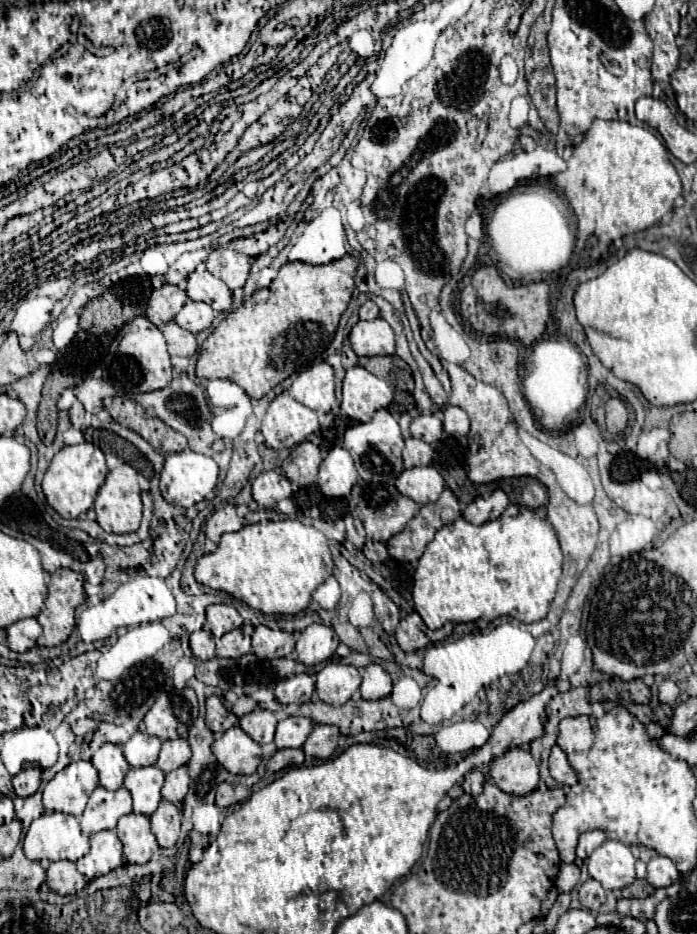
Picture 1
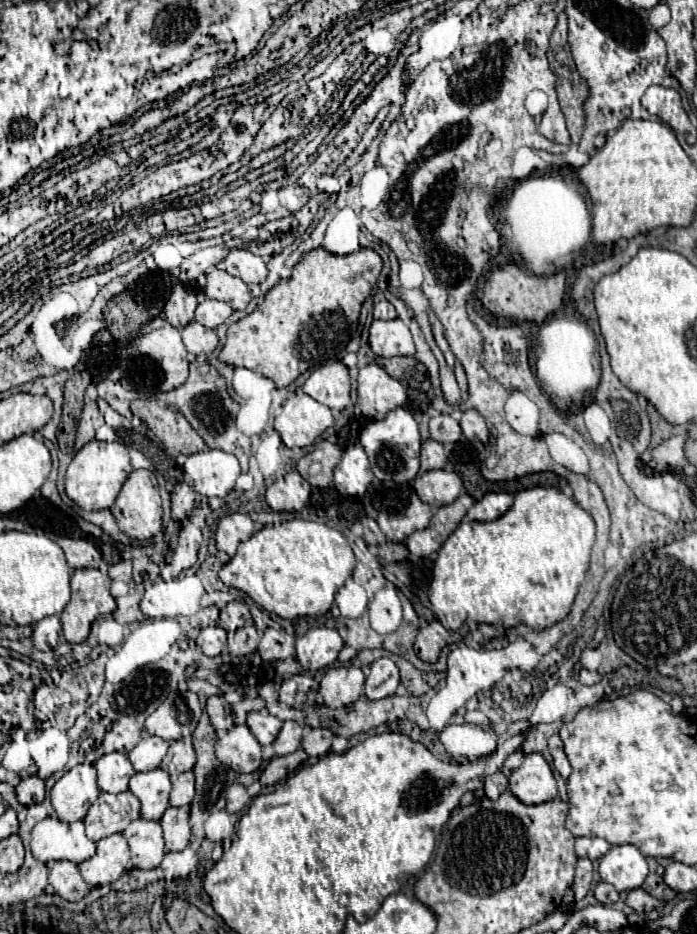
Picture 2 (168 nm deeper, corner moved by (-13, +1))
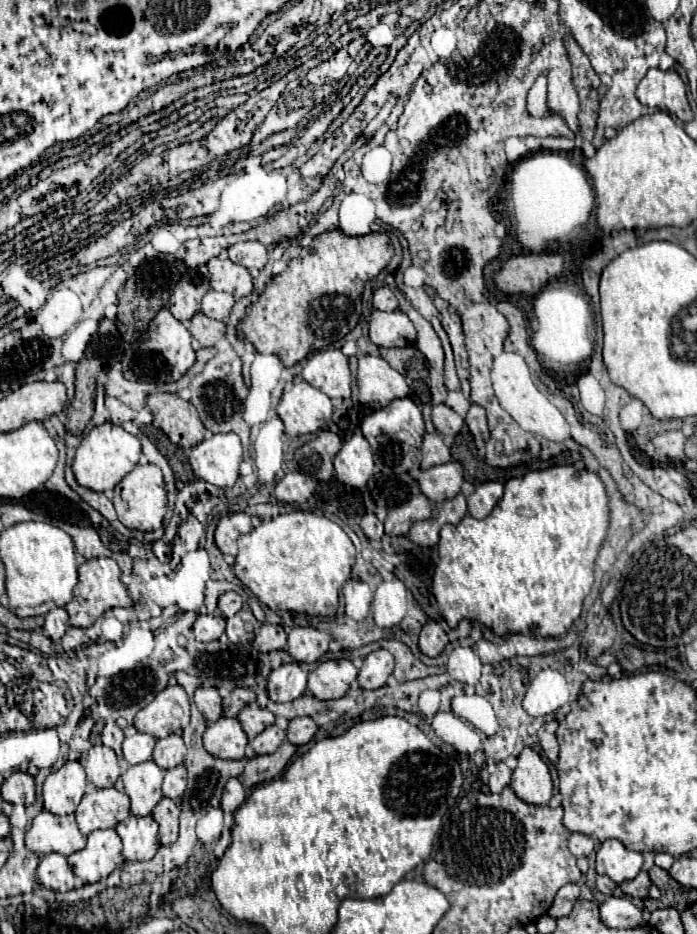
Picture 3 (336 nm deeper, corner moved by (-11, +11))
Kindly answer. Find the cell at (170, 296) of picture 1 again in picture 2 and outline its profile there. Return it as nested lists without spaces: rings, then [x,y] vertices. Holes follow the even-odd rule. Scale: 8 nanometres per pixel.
[[[178,283],[172,289],[170,299],[166,301],[164,313],[170,325],[174,327],[186,327],[194,321],[194,309],[204,299],[204,291],[198,287],[192,287],[192,283]]]

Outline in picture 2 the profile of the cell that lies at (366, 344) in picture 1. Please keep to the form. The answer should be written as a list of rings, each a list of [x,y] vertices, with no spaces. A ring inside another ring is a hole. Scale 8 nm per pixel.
[[[402,319],[374,321],[370,327],[370,347],[380,357],[414,355],[414,341]]]

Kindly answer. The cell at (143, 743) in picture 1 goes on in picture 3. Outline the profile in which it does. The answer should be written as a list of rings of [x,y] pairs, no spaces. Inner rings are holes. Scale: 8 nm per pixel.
[[[136,731],[134,735],[126,737],[126,739],[124,739],[124,743],[122,743],[122,753],[124,753],[124,759],[126,759],[130,765],[144,763],[144,761],[152,759],[154,745],[156,745],[156,739],[154,739],[152,735]]]

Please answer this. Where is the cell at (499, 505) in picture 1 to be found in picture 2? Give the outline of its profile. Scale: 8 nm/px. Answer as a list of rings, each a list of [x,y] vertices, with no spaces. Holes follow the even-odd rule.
[[[486,493],[468,511],[470,521],[494,521],[502,517],[512,505],[512,495],[508,493]]]

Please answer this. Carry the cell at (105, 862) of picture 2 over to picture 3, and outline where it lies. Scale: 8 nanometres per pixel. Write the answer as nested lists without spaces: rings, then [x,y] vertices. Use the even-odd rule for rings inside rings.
[[[100,829],[90,833],[88,845],[68,857],[72,871],[84,883],[106,879],[122,861],[122,841],[116,829]]]

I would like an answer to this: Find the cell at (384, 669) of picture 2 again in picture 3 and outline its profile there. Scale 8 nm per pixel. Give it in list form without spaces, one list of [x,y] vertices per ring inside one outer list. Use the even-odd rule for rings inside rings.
[[[376,649],[364,659],[364,667],[358,673],[358,683],[362,689],[380,689],[386,685],[394,671],[394,657],[386,649]]]

